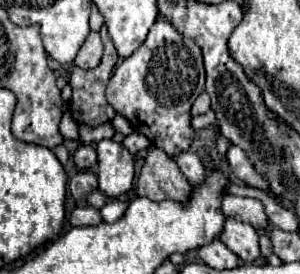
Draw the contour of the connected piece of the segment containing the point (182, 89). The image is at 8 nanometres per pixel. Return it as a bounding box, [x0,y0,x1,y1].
[106,17,206,155]

